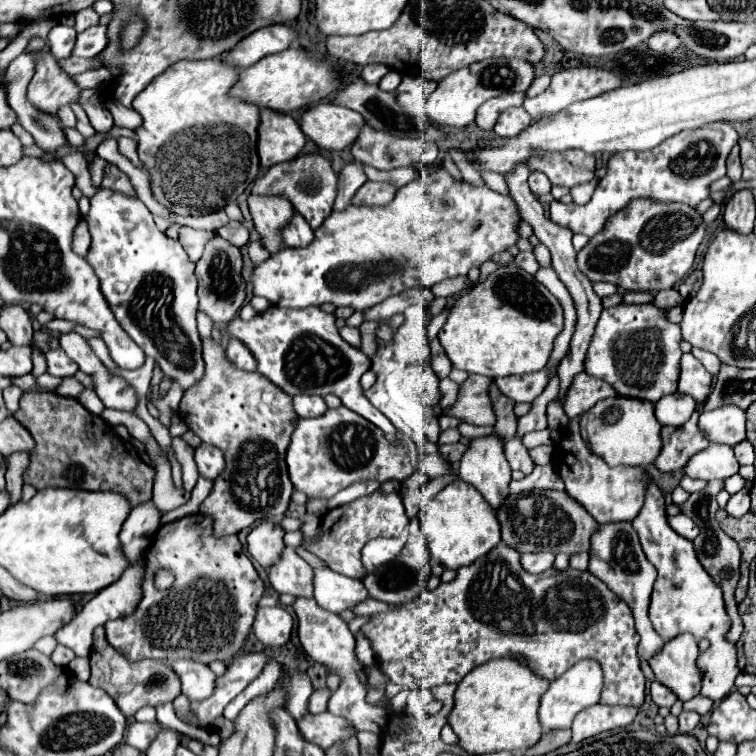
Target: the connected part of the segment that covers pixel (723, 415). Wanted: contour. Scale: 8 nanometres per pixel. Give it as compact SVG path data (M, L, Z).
M720 406L712 412L702 412L698 426L704 438L714 444L734 446L746 440L746 416L738 406Z

